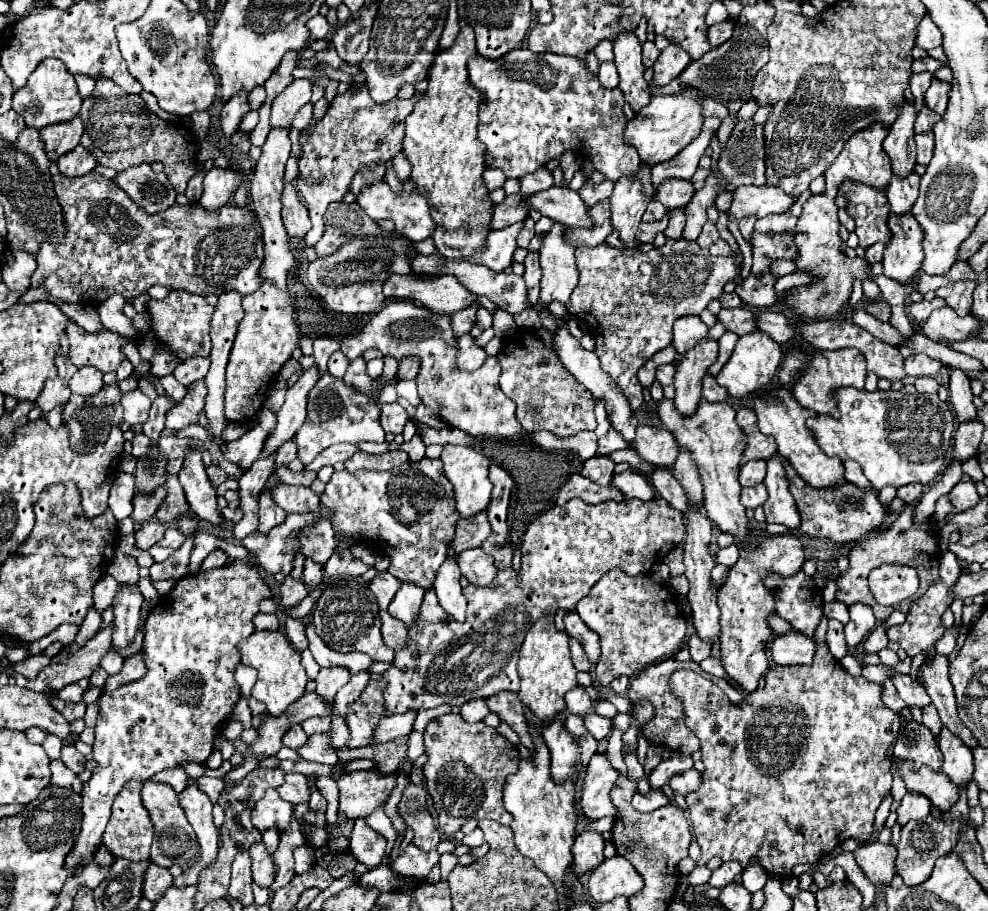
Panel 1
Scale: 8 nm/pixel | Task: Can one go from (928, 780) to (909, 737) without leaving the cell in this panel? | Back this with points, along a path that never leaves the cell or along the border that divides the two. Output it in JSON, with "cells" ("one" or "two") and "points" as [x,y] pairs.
{"cells":"two","points":[[892,756],[901,762],[909,761],[913,771],[920,771],[922,766],[927,766],[929,769],[934,770],[934,772],[941,771]]}

